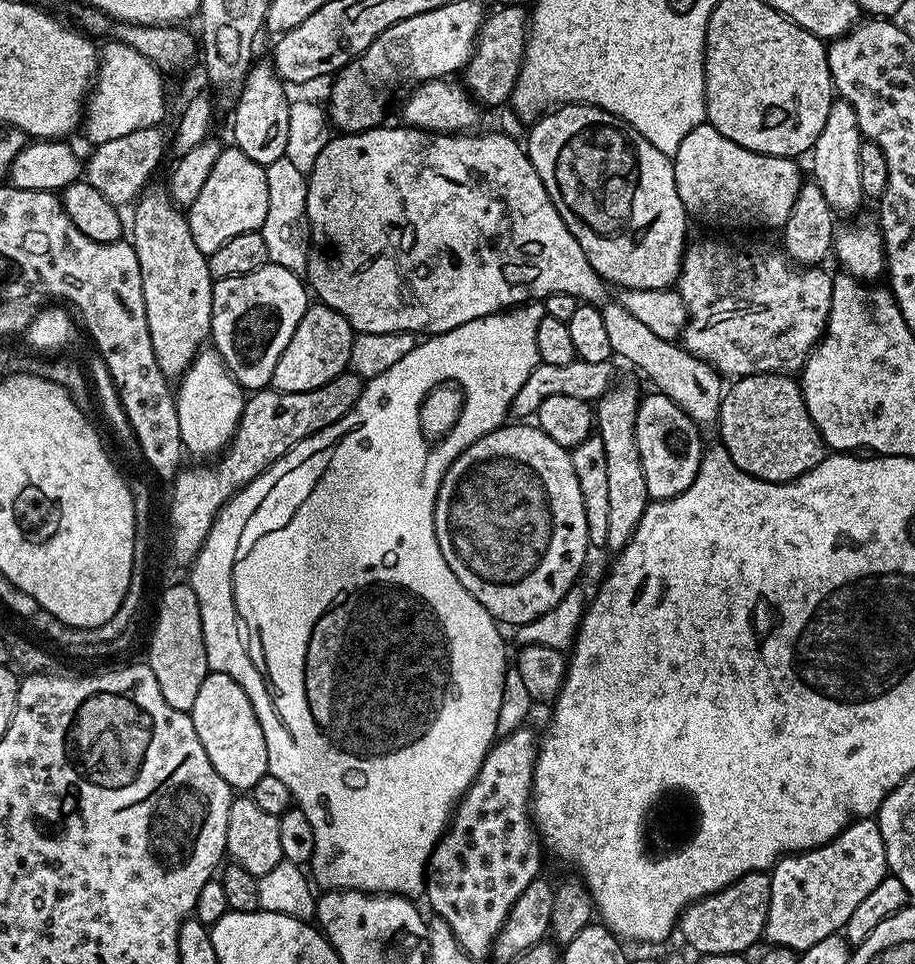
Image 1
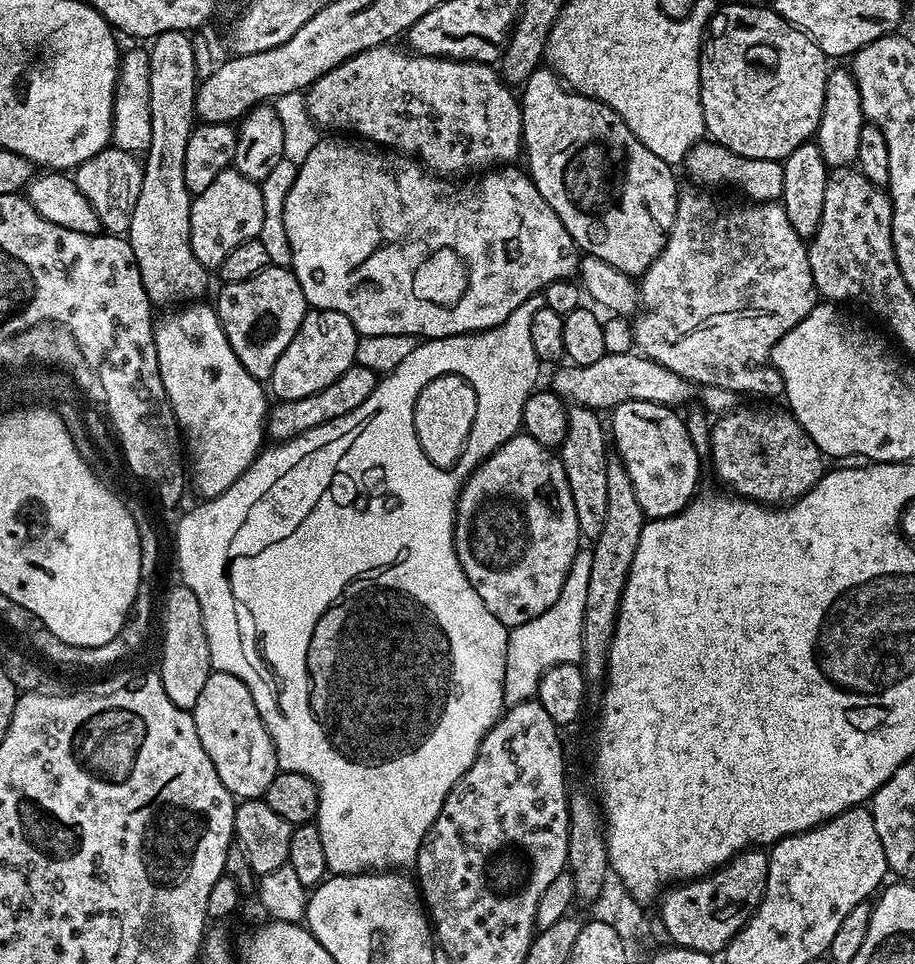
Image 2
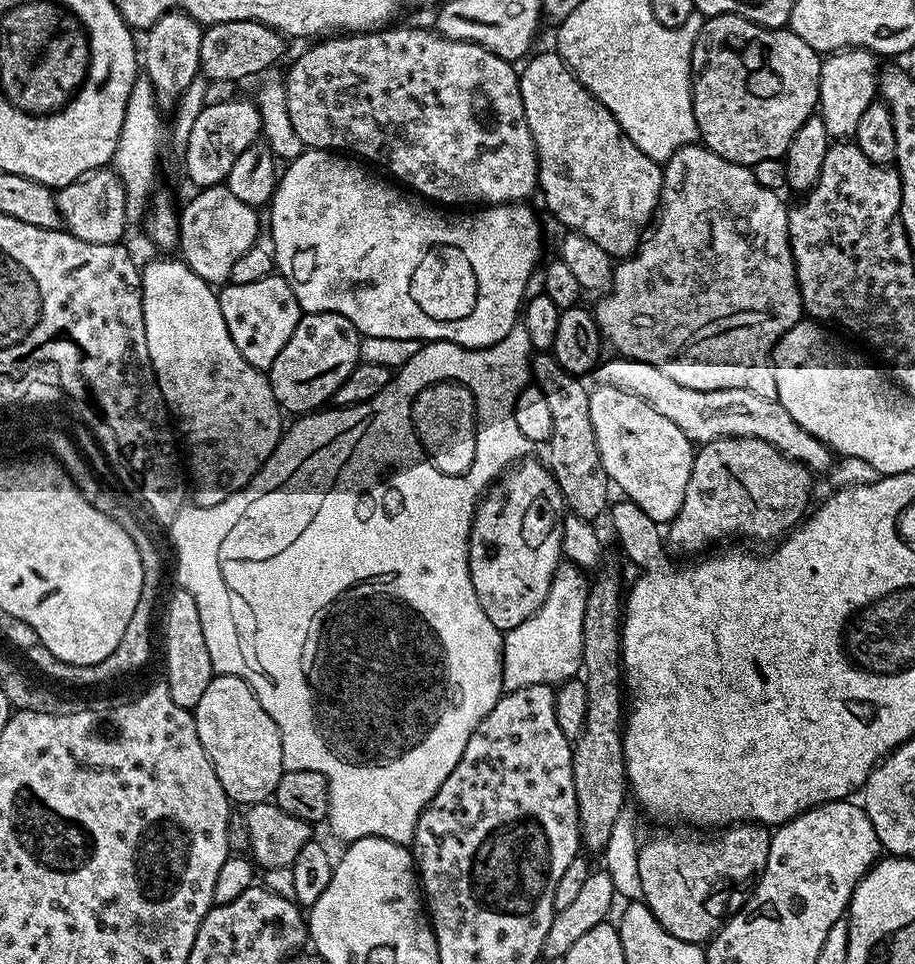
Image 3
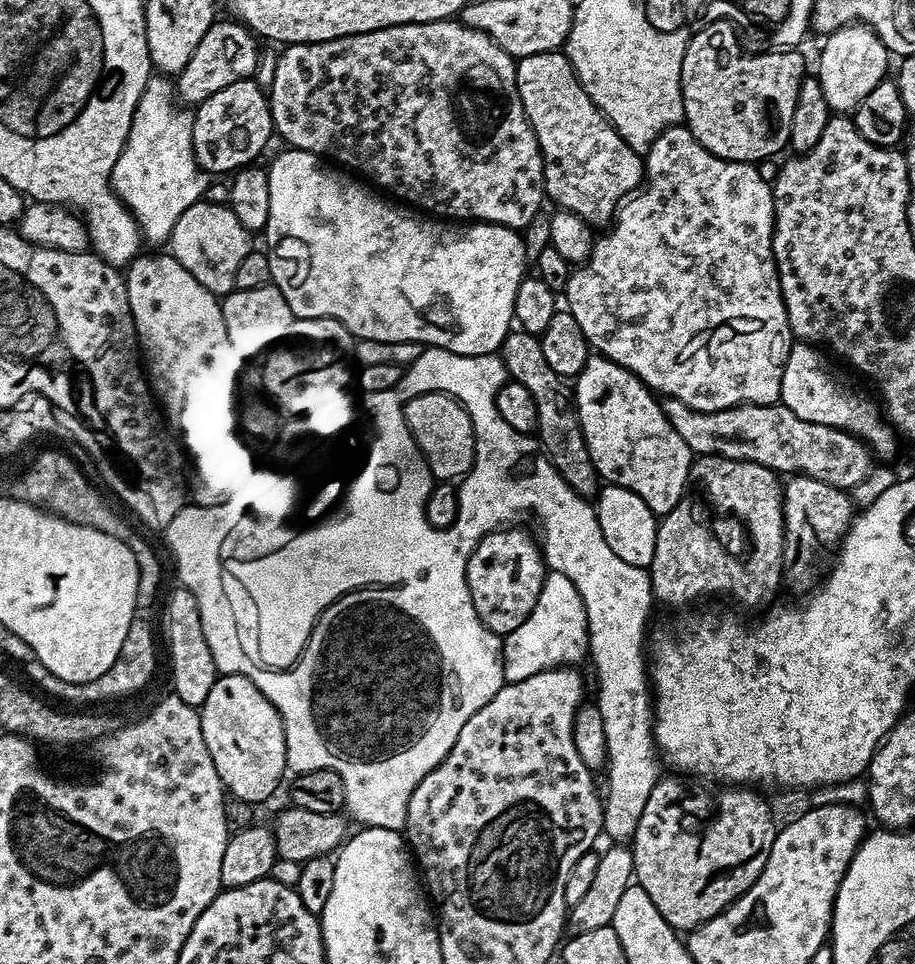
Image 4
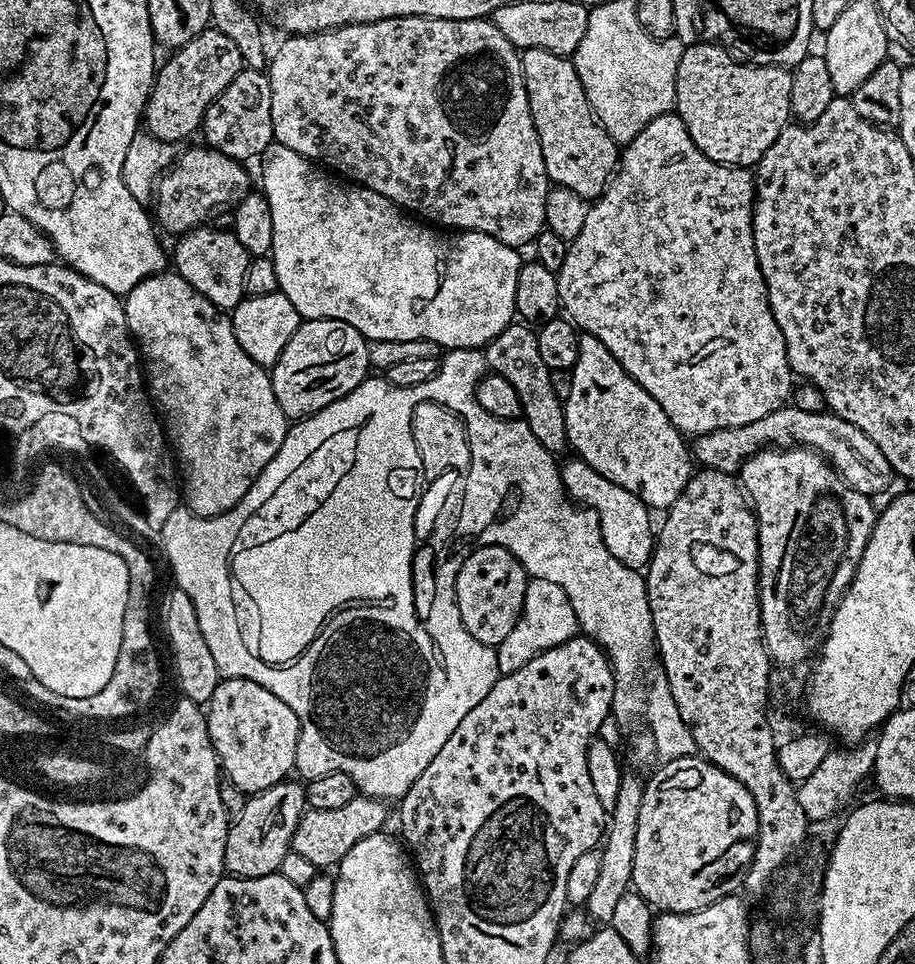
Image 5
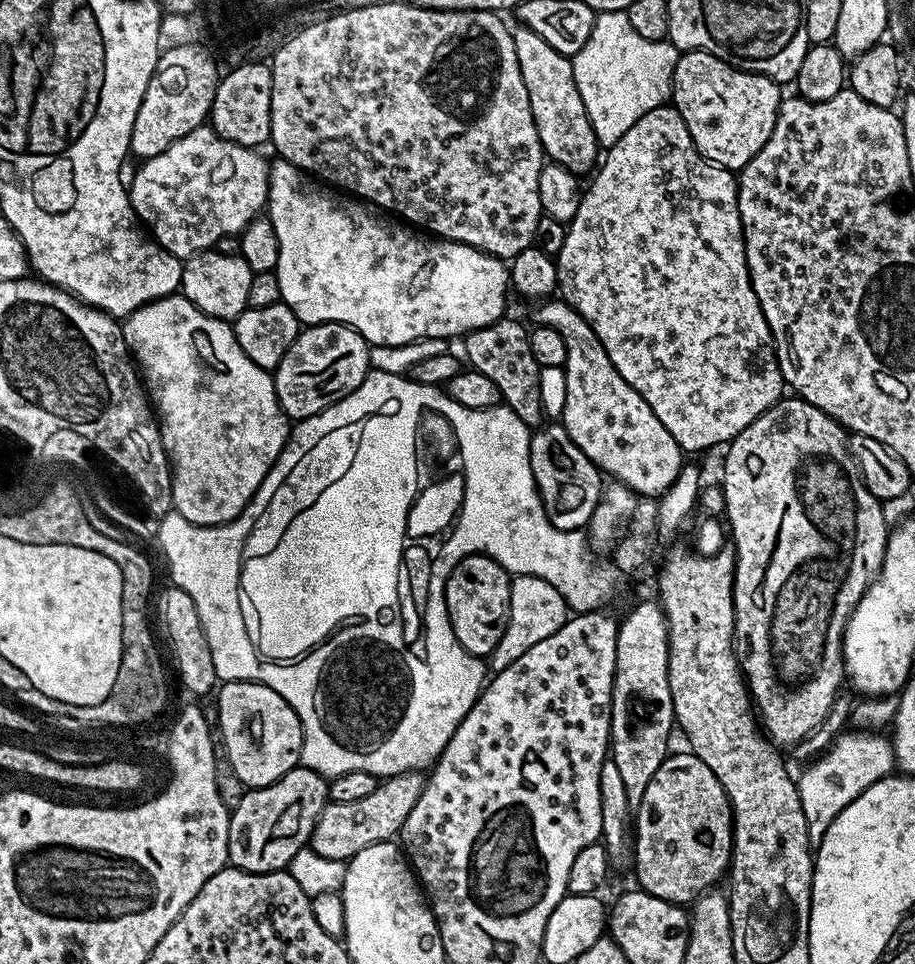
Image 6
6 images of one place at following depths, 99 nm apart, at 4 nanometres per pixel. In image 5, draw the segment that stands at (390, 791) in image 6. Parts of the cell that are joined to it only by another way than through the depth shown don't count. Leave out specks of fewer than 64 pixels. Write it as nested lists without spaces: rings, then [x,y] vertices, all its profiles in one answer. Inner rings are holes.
[[[357,794],[346,806],[335,807],[334,810],[322,810],[309,807],[300,816],[291,851],[302,854],[306,862],[310,862],[318,870],[335,869],[362,842],[362,838],[370,838],[370,834],[381,831],[388,820],[389,805],[373,796]]]

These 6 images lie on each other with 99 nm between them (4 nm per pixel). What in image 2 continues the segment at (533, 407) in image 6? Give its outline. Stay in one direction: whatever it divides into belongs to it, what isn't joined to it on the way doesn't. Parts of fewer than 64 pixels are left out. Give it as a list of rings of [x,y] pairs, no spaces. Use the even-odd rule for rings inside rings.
[[[572,404],[568,410],[566,438],[560,443],[558,455],[566,470],[566,482],[570,486],[570,498],[574,498],[574,514],[578,514],[578,530],[585,541],[594,542],[602,530],[606,530],[606,509],[608,509],[608,491],[606,491],[606,470],[610,459],[610,440],[606,435],[606,424],[600,421],[601,413],[595,408],[581,404]]]

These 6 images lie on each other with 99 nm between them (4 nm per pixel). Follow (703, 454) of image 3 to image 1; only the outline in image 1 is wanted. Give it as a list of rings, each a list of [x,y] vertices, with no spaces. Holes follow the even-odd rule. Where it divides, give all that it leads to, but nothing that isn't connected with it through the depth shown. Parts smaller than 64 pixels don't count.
[[[763,372],[733,379],[720,400],[719,428],[719,443],[726,446],[734,466],[766,482],[796,480],[814,470],[826,455],[824,439],[806,410],[799,379],[792,374]]]

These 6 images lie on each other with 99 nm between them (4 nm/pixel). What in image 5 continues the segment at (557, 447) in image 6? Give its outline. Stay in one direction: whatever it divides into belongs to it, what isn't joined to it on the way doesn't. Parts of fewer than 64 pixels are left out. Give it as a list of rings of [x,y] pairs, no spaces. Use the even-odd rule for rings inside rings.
[[[571,459],[559,465],[560,481],[564,483],[568,499],[596,510],[606,550],[610,550],[610,554],[614,554],[618,562],[622,562],[627,568],[643,569],[648,559],[652,557],[654,543],[654,524],[652,528],[652,520],[648,517],[650,515],[648,505],[643,504],[634,494],[630,494],[630,490],[622,490],[618,482],[602,478],[602,474],[598,474],[598,470],[591,468],[584,460]]]

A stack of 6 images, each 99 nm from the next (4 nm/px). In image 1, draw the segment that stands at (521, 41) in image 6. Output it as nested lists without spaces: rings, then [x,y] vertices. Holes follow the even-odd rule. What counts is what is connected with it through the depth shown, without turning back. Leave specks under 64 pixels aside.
[[[562,104],[553,107],[529,128],[532,129],[528,132],[528,140],[526,139],[526,151],[530,162],[534,170],[538,170],[538,178],[542,178],[542,186],[546,186],[546,194],[550,194],[550,202],[554,202],[554,210],[558,210],[570,234],[574,234],[578,246],[582,246],[590,266],[594,266],[594,270],[605,282],[609,285],[617,284],[617,289],[620,290],[629,288],[634,290],[671,289],[680,279],[680,263],[684,261],[684,249],[689,239],[687,236],[690,217],[684,211],[682,198],[678,198],[678,186],[674,182],[674,166],[669,156],[662,154],[658,146],[646,142],[646,138],[642,138],[642,134],[638,134],[638,130],[634,130],[626,121],[620,120],[606,110],[595,108],[593,104]]]

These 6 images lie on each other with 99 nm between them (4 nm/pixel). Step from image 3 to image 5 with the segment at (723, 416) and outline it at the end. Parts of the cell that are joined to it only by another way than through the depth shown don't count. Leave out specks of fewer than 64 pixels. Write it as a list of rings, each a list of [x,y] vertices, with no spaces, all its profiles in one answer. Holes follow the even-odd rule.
[[[785,406],[737,428],[723,428],[695,437],[690,444],[690,452],[697,465],[713,468],[719,472],[735,473],[749,456],[761,448],[773,446],[799,446],[812,448],[820,453],[839,476],[863,496],[872,497],[882,490],[894,475],[890,462],[882,455],[882,450],[872,439],[866,438],[858,426],[835,416],[833,412],[821,410],[807,412],[795,406]]]

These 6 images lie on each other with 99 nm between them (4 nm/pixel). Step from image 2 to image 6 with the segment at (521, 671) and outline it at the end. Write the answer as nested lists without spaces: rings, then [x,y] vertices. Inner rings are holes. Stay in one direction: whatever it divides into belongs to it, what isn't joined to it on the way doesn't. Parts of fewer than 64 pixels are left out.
[[[515,575],[510,582],[511,598],[508,600],[508,623],[505,625],[502,638],[498,646],[488,658],[489,669],[493,673],[506,670],[515,659],[526,654],[537,642],[550,637],[554,631],[560,629],[569,619],[570,609],[562,594],[552,583],[533,575]]]

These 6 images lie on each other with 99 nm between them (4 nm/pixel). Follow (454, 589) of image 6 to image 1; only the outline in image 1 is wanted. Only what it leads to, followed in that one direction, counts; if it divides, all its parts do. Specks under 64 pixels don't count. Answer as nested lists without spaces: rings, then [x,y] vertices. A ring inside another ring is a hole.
[[[532,422],[505,423],[460,453],[440,483],[434,526],[442,558],[458,582],[504,626],[534,622],[558,606],[567,592],[577,587],[576,579],[590,553],[586,506],[582,506],[582,490],[578,490],[569,449],[558,446]]]

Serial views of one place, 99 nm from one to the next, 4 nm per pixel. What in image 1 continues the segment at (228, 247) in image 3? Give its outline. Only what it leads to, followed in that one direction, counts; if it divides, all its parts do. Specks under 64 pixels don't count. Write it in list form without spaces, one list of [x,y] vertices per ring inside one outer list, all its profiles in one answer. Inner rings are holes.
[[[235,146],[225,147],[218,154],[218,162],[214,162],[214,170],[210,170],[202,190],[198,190],[198,198],[194,198],[194,202],[186,210],[190,234],[194,234],[194,243],[197,244],[198,250],[202,250],[204,256],[214,254],[214,250],[218,250],[238,234],[258,232],[266,222],[266,206],[270,206],[270,190],[266,190],[264,169],[264,166],[251,161]]]

